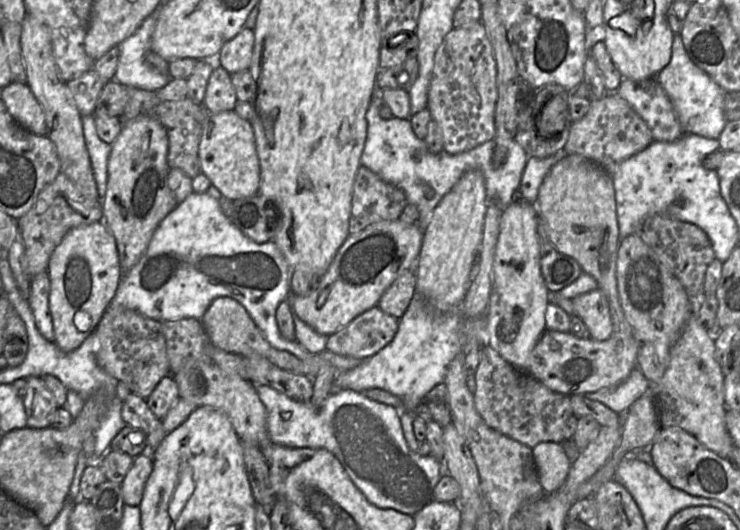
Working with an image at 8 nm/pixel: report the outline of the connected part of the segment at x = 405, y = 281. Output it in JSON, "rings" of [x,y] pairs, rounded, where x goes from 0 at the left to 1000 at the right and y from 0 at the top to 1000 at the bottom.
{"rings":[[[547,509],[520,547],[509,577],[520,591],[541,602],[562,553],[562,521],[557,509]]]}

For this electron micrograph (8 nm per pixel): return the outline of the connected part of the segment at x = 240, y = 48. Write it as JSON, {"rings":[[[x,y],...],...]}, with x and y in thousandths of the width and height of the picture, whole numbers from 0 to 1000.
{"rings":[[[328,53],[314,74],[307,77],[288,117],[297,123],[309,140],[338,128],[343,87],[343,60],[338,53]]]}

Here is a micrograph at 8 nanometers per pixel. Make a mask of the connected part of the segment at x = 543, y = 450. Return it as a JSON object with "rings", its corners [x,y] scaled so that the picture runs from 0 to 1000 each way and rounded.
{"rings":[[[730,834],[719,845],[728,909],[738,932],[751,928],[764,911],[772,874],[758,836]]]}

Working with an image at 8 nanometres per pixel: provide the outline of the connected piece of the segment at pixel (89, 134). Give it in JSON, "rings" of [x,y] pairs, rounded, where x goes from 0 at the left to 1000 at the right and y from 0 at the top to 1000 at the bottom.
{"rings":[[[126,217],[111,219],[111,234],[115,270],[131,349],[132,370],[134,375],[139,377],[145,360],[145,311],[151,277],[134,260]]]}

